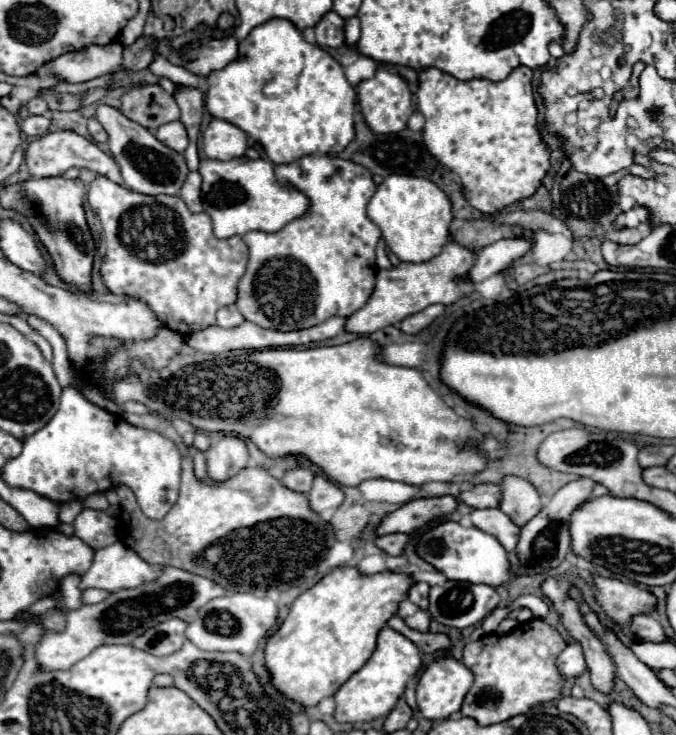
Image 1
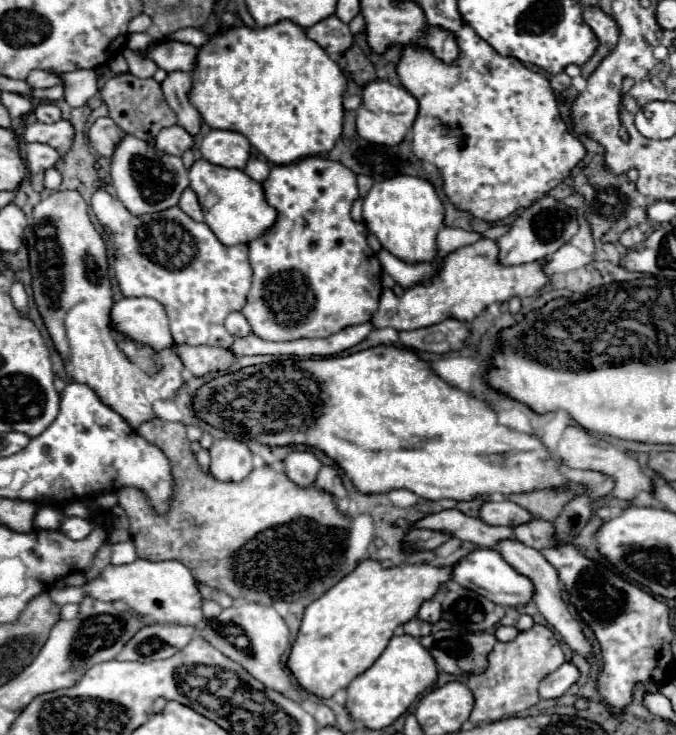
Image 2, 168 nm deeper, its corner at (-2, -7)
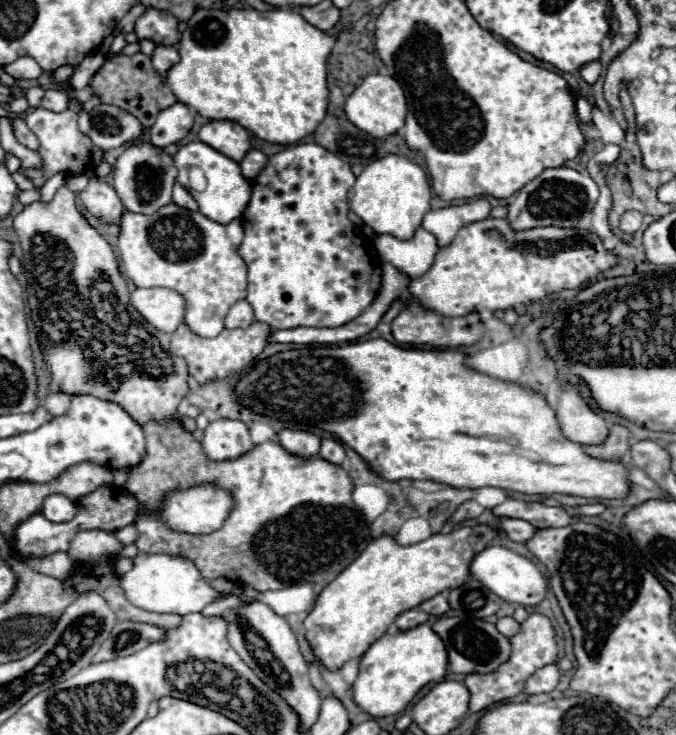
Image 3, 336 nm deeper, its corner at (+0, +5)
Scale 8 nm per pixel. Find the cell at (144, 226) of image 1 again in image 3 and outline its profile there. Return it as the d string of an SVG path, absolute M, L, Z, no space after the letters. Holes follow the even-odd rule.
M168 204L152 216L124 212L118 250L126 274L138 288L164 286L180 292L188 304L184 322L200 336L218 336L224 330L224 318L232 304L246 298L248 268L238 256L242 240L240 220L220 224L200 212Z

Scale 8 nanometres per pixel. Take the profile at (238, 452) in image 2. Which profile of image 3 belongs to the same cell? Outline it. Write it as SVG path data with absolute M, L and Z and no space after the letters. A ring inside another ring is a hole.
M220 418L206 426L202 448L210 460L232 460L254 446L248 426L240 420Z

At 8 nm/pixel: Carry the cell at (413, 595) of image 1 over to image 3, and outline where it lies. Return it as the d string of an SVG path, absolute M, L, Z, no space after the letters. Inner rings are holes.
M438 594L438 596L422 602L418 608L424 610L426 614L432 614L432 616L444 616L450 610L450 604L448 604L446 594Z

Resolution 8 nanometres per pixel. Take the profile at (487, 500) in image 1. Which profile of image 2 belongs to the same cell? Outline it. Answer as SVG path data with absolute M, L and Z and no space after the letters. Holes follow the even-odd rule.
M502 500L502 502L484 502L480 508L480 520L484 520L490 526L518 526L524 524L532 518L532 514L510 502L510 500Z

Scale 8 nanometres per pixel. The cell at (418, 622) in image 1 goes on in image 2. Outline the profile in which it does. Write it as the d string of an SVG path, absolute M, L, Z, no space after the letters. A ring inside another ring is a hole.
M412 618L410 622L404 624L404 632L414 636L414 638L422 638L422 636L428 636L430 634L430 628L432 624L426 624L424 620L418 620L418 618Z

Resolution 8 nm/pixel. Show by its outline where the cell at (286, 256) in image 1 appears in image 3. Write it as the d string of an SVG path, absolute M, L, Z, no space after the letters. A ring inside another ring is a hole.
M304 142L304 144L296 144L290 146L278 154L274 154L266 168L252 180L252 196L250 202L242 214L242 226L244 226L244 240L238 248L240 258L246 262L248 266L248 296L246 300L252 304L256 320L266 322L272 330L282 330L282 328L298 328L298 326L314 326L314 328L338 328L340 324L348 324L350 320L354 320L356 316L360 316L360 312L364 312L364 308L368 308L368 304L372 304L372 300L378 296L380 292L380 258L372 246L372 240L368 240L360 228L356 228L350 220L348 220L348 190L352 188L356 176L350 170L350 164L346 164L344 160L340 160L336 154L328 152L326 148L320 148L314 142Z

